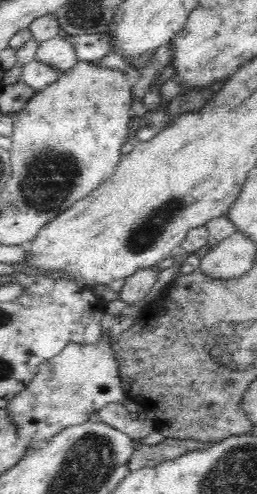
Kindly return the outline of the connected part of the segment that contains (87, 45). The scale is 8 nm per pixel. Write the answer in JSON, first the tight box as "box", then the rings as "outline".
{"box":[66,33,114,63],"outline":[[[108,33],[67,35],[66,39],[73,44],[78,62],[96,63],[110,53],[114,53],[114,44]]]}

